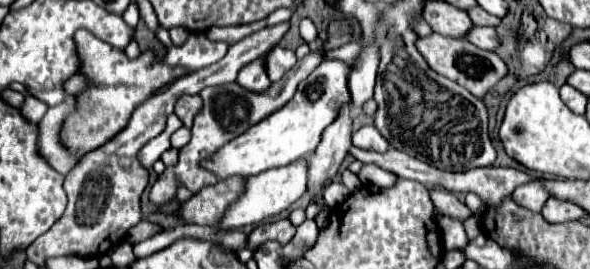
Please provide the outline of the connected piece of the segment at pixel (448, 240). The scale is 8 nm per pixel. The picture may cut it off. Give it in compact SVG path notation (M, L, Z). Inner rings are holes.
M443 216L439 222L439 232L441 232L441 244L445 250L459 250L463 248L469 240L465 236L463 224L459 220L453 220L449 216Z

